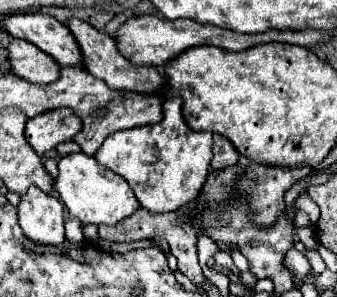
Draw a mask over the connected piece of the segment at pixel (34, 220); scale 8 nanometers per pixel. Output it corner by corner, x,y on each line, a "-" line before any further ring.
30,187
18,205
20,227
34,243
58,245
64,241
64,205
40,191

